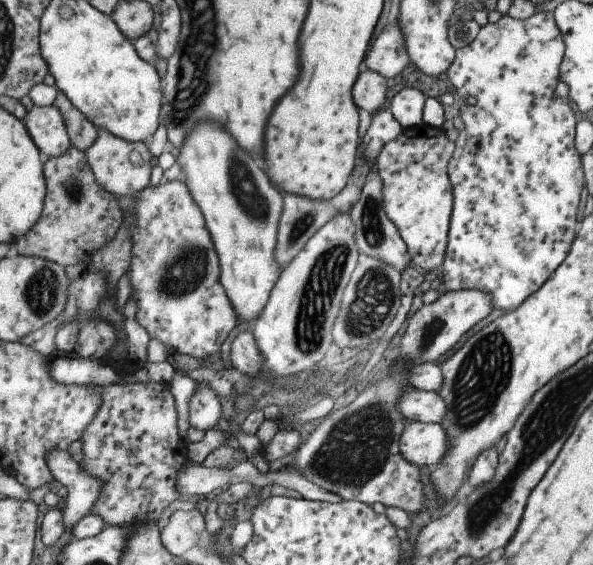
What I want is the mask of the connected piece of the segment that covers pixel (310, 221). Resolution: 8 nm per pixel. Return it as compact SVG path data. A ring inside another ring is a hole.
M361 151L361 160L358 162L358 166L355 168L353 178L351 182L348 183L348 186L345 187L343 192L340 192L335 199L331 201L322 201L321 199L313 200L309 197L302 197L299 195L286 193L284 196L284 214L280 220L279 228L279 239L277 239L276 246L276 260L280 262L280 268L284 270L287 268L291 261L305 248L309 239L326 223L329 222L336 214L346 213L351 211L351 208L357 204L358 200L361 198L363 187L366 185L366 178L371 174L369 171L370 163L368 161L362 160L362 151Z

